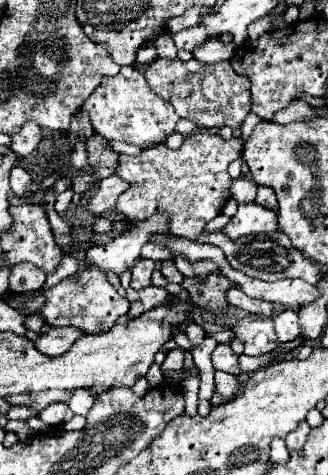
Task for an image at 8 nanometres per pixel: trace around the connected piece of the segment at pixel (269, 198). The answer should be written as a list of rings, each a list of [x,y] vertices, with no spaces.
[[[259,186],[259,190],[257,190],[257,200],[255,200],[259,206],[263,206],[263,208],[269,208],[269,210],[277,210],[277,198],[275,198],[275,194],[273,194],[273,190],[269,190],[269,188],[265,188],[265,186]]]

